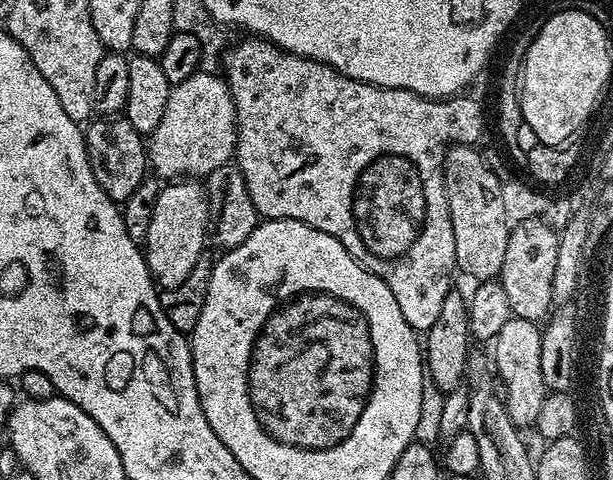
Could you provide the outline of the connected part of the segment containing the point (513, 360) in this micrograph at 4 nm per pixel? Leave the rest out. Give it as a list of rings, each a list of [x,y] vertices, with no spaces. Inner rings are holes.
[[[511,317],[501,331],[497,331],[493,342],[495,348],[495,361],[493,369],[498,380],[507,388],[505,392],[505,404],[509,419],[520,427],[534,426],[537,419],[537,411],[541,411],[541,403],[545,403],[548,395],[545,375],[541,375],[541,339],[543,334],[540,326],[529,319]]]

